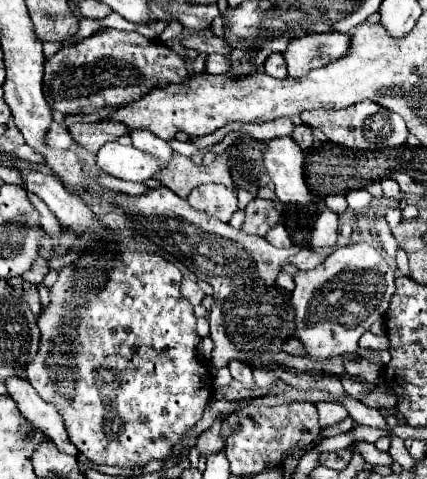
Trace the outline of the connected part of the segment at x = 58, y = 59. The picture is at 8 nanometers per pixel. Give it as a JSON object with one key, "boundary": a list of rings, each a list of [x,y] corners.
{"boundary":[[[108,28],[106,32],[96,32],[90,38],[84,38],[74,48],[62,48],[44,64],[44,96],[48,104],[62,114],[92,114],[102,106],[118,106],[140,100],[148,90],[160,84],[160,80],[170,84],[180,84],[188,80],[188,68],[182,56],[168,50],[158,40],[148,40],[136,32],[120,32]]]}

